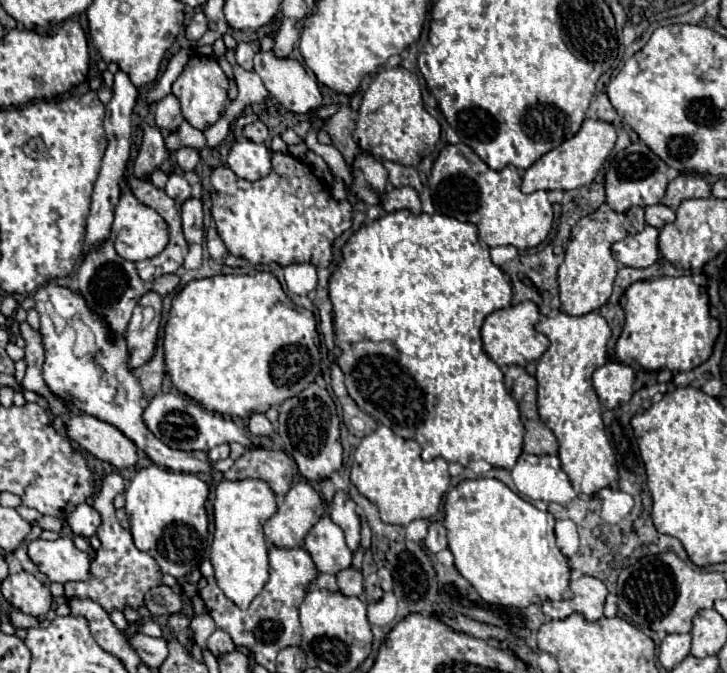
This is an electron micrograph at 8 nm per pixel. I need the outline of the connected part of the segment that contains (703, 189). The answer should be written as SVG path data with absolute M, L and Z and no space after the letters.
M680 174L676 180L668 184L664 204L672 210L678 208L678 204L686 198L710 198L710 186L704 178L696 174Z

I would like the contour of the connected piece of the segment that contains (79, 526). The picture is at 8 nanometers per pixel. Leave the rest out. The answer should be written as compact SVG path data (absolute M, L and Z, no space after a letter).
M80 504L76 506L68 518L66 518L66 524L70 526L70 530L78 536L84 536L84 538L90 538L96 534L96 528L100 526L100 516L96 516L96 510L90 506L90 504Z

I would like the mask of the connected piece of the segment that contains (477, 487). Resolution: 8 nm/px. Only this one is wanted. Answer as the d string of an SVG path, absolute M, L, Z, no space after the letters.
M476 478L476 480L462 480L458 486L454 486L444 500L444 528L446 528L446 536L448 536L448 550L454 554L454 566L456 570L478 590L478 594L490 602L490 604L498 604L498 606L514 606L514 608L526 608L530 604L542 604L544 600L566 600L568 596L572 596L568 582L570 582L570 568L568 568L568 558L560 552L560 548L556 546L556 536L554 536L554 516L550 512L542 512L536 506L532 506L530 502L526 502L524 498L520 498L518 494L514 494L506 484L502 484L496 478Z

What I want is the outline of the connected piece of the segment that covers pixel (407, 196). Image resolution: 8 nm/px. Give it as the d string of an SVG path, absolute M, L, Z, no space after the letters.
M392 188L386 190L380 198L380 208L384 212L402 210L408 208L410 212L422 212L422 204L418 198L418 192L414 188Z

